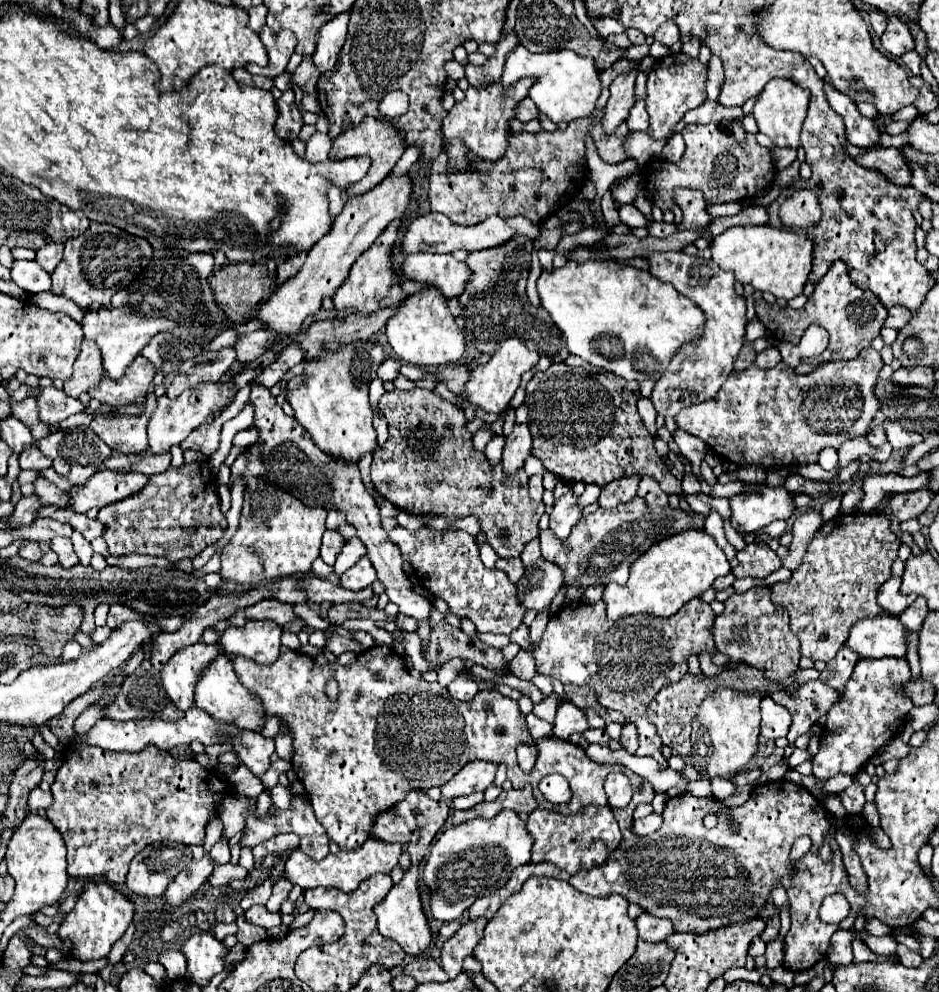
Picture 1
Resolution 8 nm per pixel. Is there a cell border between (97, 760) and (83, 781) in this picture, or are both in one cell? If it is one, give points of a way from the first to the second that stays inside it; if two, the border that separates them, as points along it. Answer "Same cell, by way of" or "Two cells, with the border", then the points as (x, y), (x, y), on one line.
Same cell, by way of (91, 771)

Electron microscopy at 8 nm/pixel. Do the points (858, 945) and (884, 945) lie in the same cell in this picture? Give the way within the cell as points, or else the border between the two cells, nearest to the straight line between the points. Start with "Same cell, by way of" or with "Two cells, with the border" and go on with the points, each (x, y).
Two cells, with the border (859, 938), (866, 942), (869, 948), (877, 955), (892, 957)

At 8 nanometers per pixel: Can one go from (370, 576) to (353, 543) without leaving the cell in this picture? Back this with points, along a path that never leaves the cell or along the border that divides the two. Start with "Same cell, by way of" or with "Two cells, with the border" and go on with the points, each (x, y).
Two cells, with the border (340, 576), (348, 568), (354, 566), (360, 558), (367, 556)

